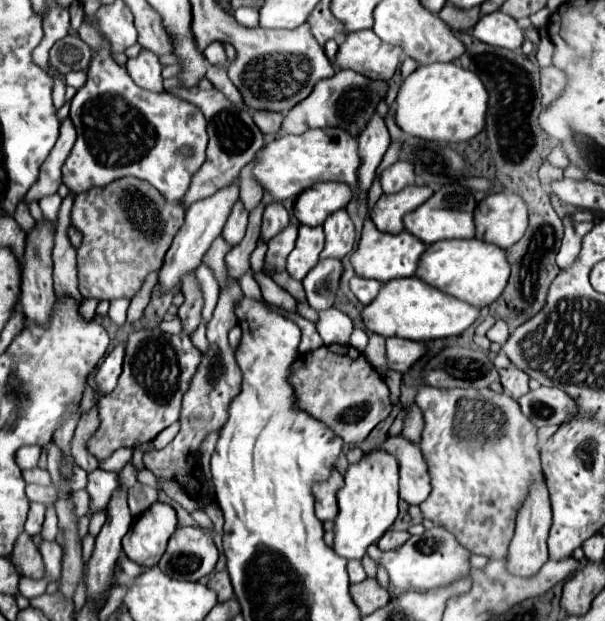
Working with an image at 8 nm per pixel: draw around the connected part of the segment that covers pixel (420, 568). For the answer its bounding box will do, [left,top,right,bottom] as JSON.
[368,527,470,591]

